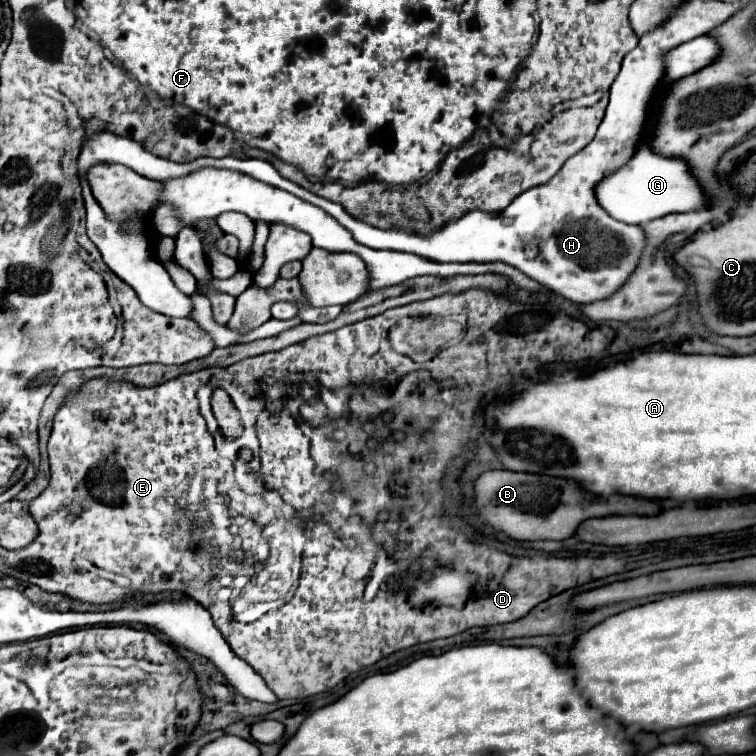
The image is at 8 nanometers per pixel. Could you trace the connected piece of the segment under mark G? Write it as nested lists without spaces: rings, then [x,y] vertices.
[[[639,145],[623,167],[595,185],[595,199],[613,219],[629,225],[641,225],[669,213],[697,211],[705,203],[701,187],[691,179],[687,165],[681,159],[661,159],[647,145]]]

